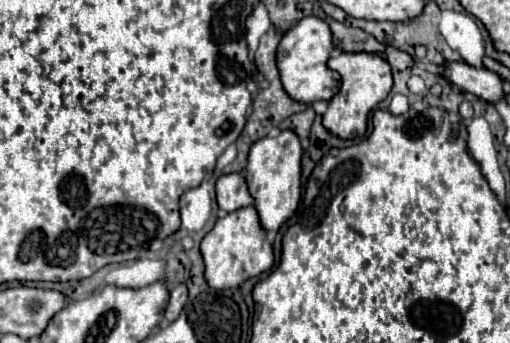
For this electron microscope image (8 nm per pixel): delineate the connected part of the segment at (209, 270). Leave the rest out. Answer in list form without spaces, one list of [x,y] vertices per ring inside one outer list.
[[[254,205],[220,217],[214,229],[202,239],[200,251],[206,263],[206,281],[212,289],[240,287],[246,279],[270,271],[274,265],[274,249],[272,243],[266,239],[266,229],[262,227]]]

